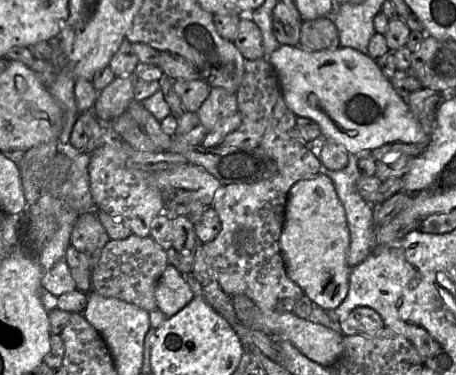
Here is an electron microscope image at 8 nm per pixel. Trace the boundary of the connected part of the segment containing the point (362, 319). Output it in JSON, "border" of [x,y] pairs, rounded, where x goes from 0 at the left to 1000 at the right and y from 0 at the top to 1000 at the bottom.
{"border":[[[787,816],[743,856],[752,893],[822,896],[842,872],[836,843],[816,821]]]}

